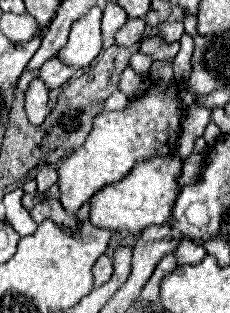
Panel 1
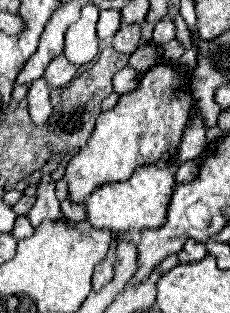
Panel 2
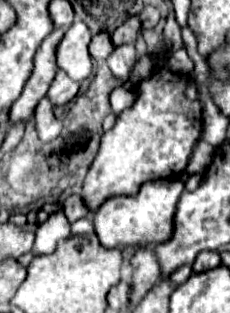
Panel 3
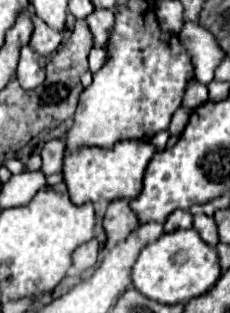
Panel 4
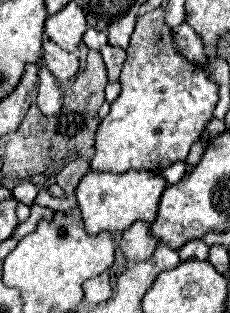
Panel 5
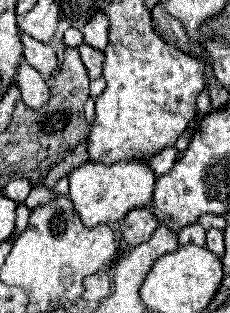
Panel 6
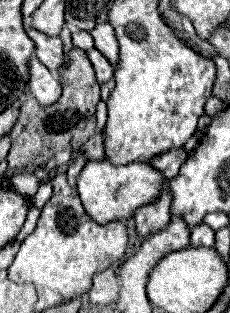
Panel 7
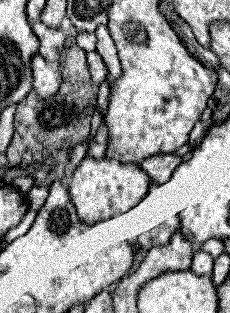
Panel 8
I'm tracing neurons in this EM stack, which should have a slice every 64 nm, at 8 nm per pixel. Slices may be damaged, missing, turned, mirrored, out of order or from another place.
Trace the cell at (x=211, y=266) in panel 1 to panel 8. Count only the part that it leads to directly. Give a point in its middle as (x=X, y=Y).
(x=178, y=305)

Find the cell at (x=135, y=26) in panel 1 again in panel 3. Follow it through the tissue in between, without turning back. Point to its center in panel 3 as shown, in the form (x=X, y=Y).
(x=123, y=59)

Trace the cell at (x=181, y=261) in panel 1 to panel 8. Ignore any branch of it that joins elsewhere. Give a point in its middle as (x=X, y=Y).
(x=203, y=262)

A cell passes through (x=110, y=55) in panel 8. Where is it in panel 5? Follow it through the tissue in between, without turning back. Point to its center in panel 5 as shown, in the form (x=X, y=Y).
(x=119, y=34)

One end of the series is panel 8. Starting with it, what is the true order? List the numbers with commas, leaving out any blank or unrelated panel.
8, 7, 6, 5, 4, 3, 2, 1

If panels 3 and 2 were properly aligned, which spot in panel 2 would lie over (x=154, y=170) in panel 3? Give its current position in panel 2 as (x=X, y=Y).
(x=147, y=157)

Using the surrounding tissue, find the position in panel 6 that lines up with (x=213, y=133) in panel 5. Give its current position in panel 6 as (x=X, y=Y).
(x=200, y=117)

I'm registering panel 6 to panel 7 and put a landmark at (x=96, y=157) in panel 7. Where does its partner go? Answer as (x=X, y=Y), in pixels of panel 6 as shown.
(x=86, y=159)

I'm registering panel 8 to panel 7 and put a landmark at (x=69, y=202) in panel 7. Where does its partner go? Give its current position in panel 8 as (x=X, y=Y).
(x=63, y=205)

